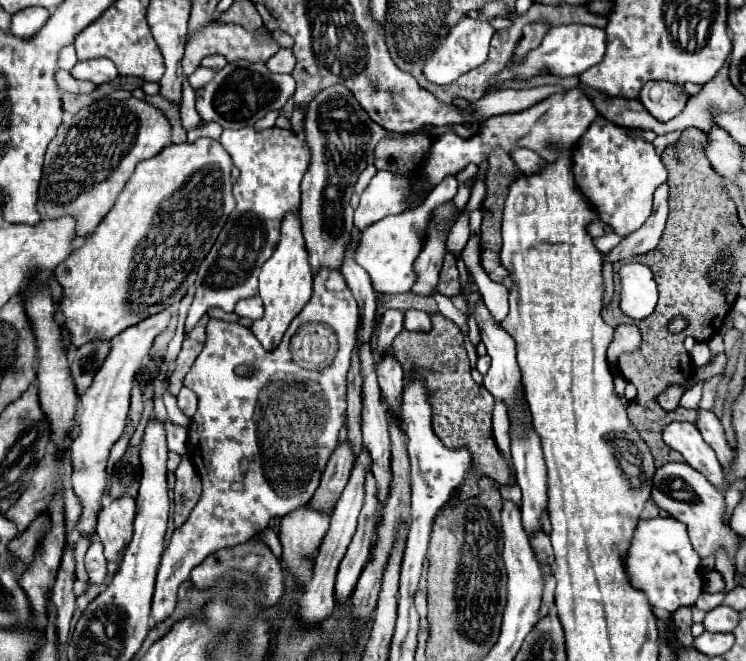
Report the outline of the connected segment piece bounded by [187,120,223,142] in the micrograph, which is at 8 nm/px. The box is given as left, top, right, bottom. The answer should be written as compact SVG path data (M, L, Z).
M203 120L197 128L193 128L193 130L187 132L187 140L189 140L189 142L195 142L195 140L201 138L201 136L219 138L219 136L221 136L221 130L223 130L223 128L221 128L217 122L213 124L213 122L205 122L205 120Z

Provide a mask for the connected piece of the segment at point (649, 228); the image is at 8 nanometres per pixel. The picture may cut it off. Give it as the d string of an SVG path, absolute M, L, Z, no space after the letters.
M665 182L655 190L653 212L647 218L647 222L639 230L625 236L619 242L619 246L615 246L613 252L609 252L605 256L605 262L617 262L617 260L623 260L623 258L631 258L631 256L655 250L659 246L661 238L663 238L663 230L665 230L667 214L669 214L667 200L669 200L669 184Z

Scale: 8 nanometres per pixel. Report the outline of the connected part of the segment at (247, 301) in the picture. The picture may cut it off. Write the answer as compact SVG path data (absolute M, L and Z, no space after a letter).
M258 294L252 298L243 298L237 302L235 312L251 320L260 319L264 313L263 302Z

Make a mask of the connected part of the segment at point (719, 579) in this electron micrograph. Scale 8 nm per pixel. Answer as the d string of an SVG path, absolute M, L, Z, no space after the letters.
M709 570L705 574L705 590L707 592L721 592L725 590L725 580L717 570Z

